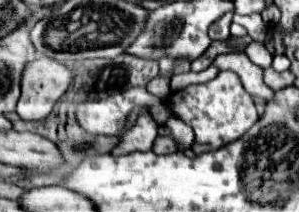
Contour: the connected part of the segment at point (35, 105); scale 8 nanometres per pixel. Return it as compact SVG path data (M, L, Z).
M51 58L31 62L21 78L21 98L17 114L21 120L43 120L53 110L55 102L65 94L73 80L71 70Z

